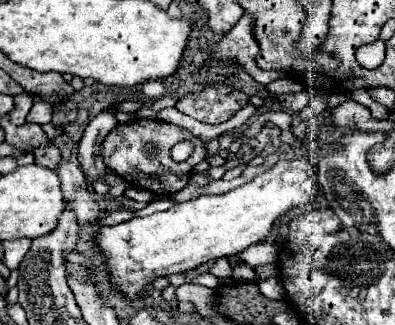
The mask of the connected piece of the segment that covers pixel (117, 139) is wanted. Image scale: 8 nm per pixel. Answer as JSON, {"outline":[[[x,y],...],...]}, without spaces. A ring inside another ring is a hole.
{"outline":[[[136,120],[130,124],[120,124],[116,126],[104,140],[102,140],[102,150],[100,156],[104,164],[118,172],[126,182],[146,188],[154,194],[174,194],[182,190],[188,184],[188,178],[192,174],[192,168],[204,160],[204,148],[198,138],[194,138],[188,130],[178,128],[174,124],[166,124],[160,120]],[[182,140],[190,140],[194,144],[194,152],[188,160],[184,162],[174,162],[170,156],[170,148]]]}

